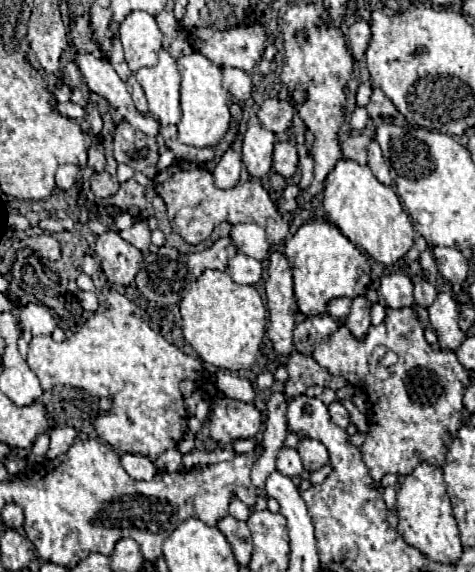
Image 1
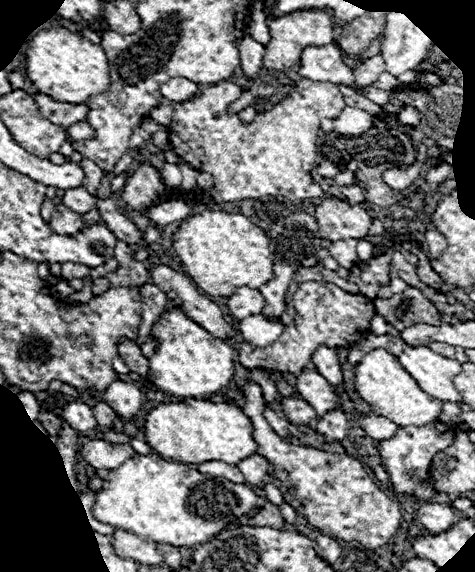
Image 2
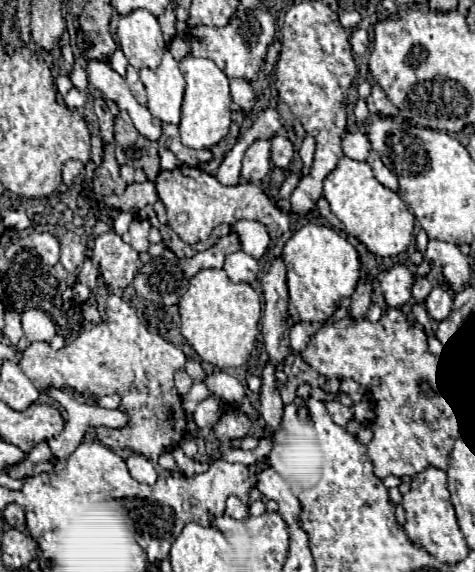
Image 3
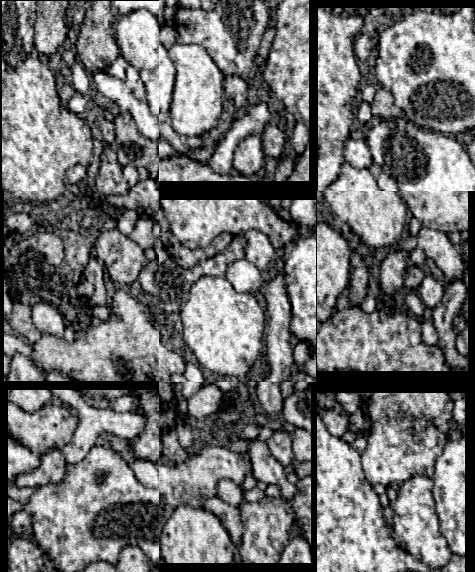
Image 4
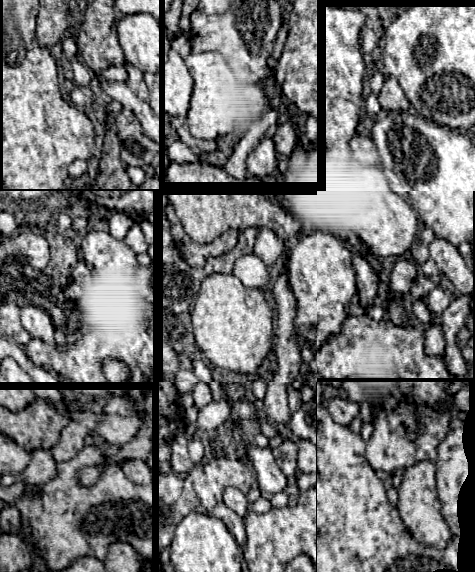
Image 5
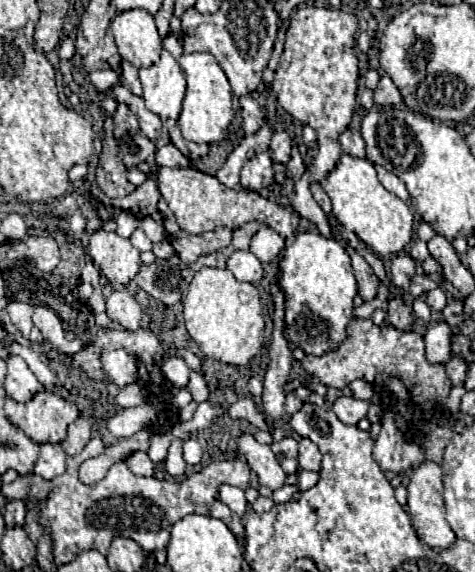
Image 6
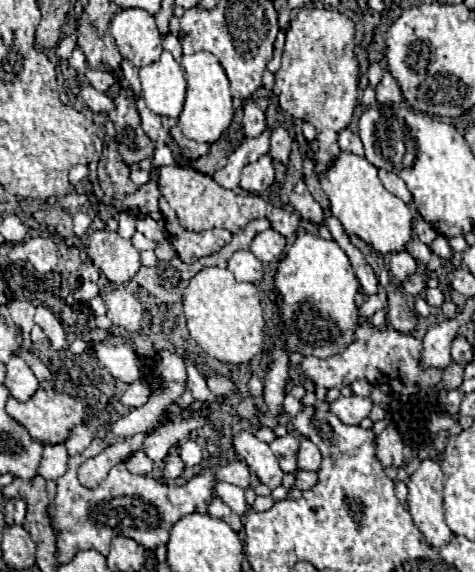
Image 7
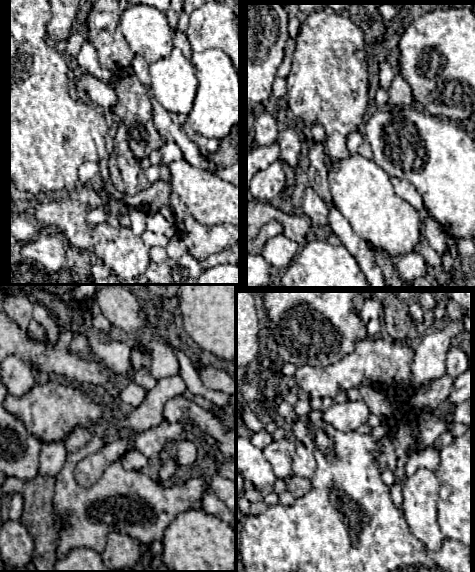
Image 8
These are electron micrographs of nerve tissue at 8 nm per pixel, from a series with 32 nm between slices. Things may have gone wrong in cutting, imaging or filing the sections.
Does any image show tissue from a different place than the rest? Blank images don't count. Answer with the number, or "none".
none

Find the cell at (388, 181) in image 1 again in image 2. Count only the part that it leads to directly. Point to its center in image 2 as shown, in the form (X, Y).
(219, 469)

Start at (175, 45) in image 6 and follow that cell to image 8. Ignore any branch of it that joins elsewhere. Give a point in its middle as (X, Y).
(180, 40)

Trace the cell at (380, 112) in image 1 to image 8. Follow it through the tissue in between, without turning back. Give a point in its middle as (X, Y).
(400, 95)

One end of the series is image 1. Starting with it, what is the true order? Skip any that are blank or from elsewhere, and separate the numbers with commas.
1, 2, 3, 4, 5, 6, 7, 8

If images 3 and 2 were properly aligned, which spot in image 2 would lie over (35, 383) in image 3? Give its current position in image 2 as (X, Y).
(312, 82)

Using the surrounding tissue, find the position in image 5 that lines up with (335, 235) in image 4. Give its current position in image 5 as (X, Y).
(341, 243)

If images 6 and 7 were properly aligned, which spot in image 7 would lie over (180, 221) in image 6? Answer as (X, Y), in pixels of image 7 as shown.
(180, 221)

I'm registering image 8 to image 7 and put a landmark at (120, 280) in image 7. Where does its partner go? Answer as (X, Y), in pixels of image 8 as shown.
(130, 277)

